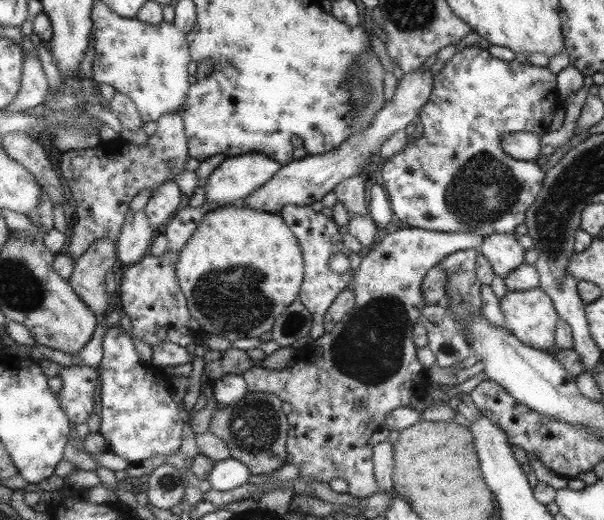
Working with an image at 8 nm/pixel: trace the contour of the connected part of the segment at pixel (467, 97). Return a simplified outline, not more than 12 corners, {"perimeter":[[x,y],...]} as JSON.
{"perimeter":[[463,47],[380,184],[407,226],[513,233],[546,174],[502,150],[547,66]]}

